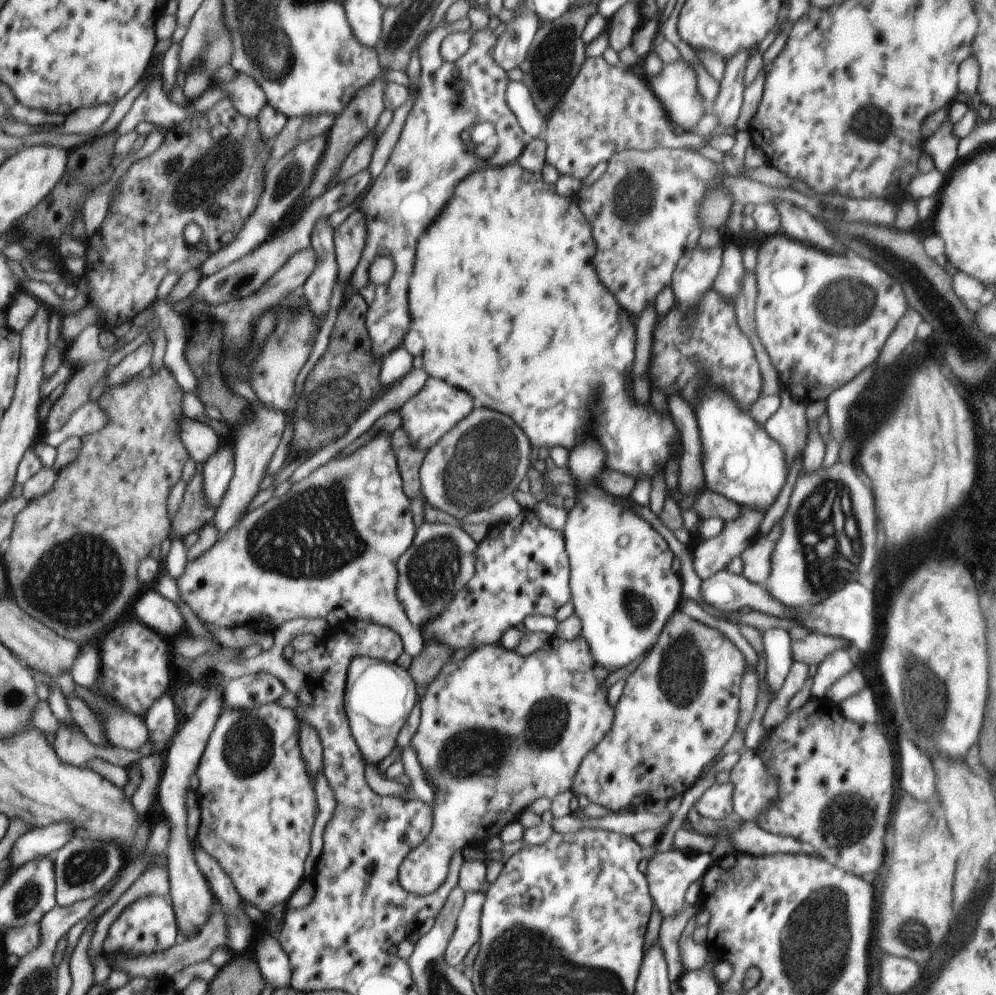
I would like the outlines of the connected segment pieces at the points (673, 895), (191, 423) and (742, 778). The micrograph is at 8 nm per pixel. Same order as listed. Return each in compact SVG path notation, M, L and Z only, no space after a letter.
M672 848L665 852L655 852L647 862L646 874L650 896L662 917L675 916L685 908L685 889L691 882L699 879L713 861L709 854L688 854Z
M185 415L181 420L181 440L183 440L183 444L186 444L193 460L202 465L213 456L213 452L217 448L221 448L223 441L213 430L213 426Z
M743 748L739 754L733 768L729 771L729 782L733 784L733 796L731 796L732 810L741 820L753 820L759 816L759 812L767 810L779 796L777 788L777 778L767 774L764 760L761 760L754 749Z

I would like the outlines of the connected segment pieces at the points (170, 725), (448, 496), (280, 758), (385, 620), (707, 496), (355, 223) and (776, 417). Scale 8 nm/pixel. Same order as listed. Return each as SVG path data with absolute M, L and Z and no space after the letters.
M166 693L163 694L161 700L157 700L151 706L145 720L147 720L149 732L151 732L151 742L155 742L155 752L163 754L171 736L181 727L173 698Z
M476 404L469 415L426 451L418 471L423 500L455 519L476 510L486 510L517 490L525 477L529 454L526 433L507 416Z
M277 701L273 704L257 706L253 710L248 708L245 708L245 710L226 708L219 717L218 723L211 733L210 742L206 746L206 752L203 754L201 762L199 762L203 768L199 768L198 778L198 798L201 810L197 840L211 856L217 858L217 862L223 866L223 870L227 874L233 874L233 880L237 882L235 886L241 892L243 900L255 904L259 910L269 912L269 914L279 902L287 904L305 879L303 875L303 872L305 872L305 860L307 860L307 856L311 852L311 832L313 832L313 826L315 826L315 820L317 820L317 792L315 792L315 784L313 784L313 778L311 778L309 768L307 768L307 761L303 760L301 725L302 722L299 720L299 716L297 716L297 711L294 708L285 708Z
M375 434L371 436L365 444L361 444L349 456L345 458L335 458L328 463L316 468L310 475L301 479L291 486L291 488L281 496L271 497L260 507L253 509L243 520L230 532L220 535L220 540L214 544L209 552L203 552L201 558L197 556L193 562L187 562L185 574L181 574L181 580L177 580L181 594L187 602L186 610L191 610L207 624L215 626L237 628L250 627L260 631L274 631L283 622L297 620L297 618L325 618L331 610L343 608L346 616L355 620L364 620L368 623L375 623L394 629L403 641L403 652L409 654L411 658L419 656L422 652L423 637L419 634L419 629L407 620L397 597L395 596L395 584L397 580L396 562L399 556L411 546L411 538L415 534L411 516L409 516L409 502L405 498L406 493L401 492L401 480L399 480L398 465L394 457L394 451L389 444L388 434Z
M703 490L701 494L697 492L697 500L693 504L695 504L693 509L700 519L711 518L715 515L725 523L739 516L739 507L733 500L709 490Z
M351 212L334 232L336 244L337 264L339 268L337 282L345 284L350 279L363 247L365 246L365 226L363 216L357 212Z
M788 392L778 394L779 408L767 418L764 424L767 436L775 440L783 449L787 462L787 470L797 456L803 454L803 448L808 435L808 425L805 418L805 403L795 402L796 398Z

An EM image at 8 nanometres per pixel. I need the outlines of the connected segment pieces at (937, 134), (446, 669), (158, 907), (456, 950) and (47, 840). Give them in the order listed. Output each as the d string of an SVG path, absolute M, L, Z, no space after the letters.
M946 115L925 144L925 155L931 158L935 170L939 172L949 170L953 164L957 164L955 152L959 138L952 134L952 126Z
M580 633L572 640L557 637L546 640L527 656L517 655L515 651L508 651L499 644L486 644L481 648L473 649L462 660L448 661L442 666L438 675L427 687L425 696L419 701L419 722L410 739L410 745L415 752L416 759L422 771L427 774L429 785L432 784L435 798L433 798L432 806L434 823L431 824L431 832L427 834L423 844L419 844L419 848L415 847L415 852L411 852L411 856L407 856L407 860L402 860L403 872L398 872L398 880L403 880L403 888L407 888L407 892L411 892L413 896L425 896L437 890L449 874L451 856L454 856L455 852L464 850L464 847L467 847L468 844L477 845L477 842L487 842L491 837L498 836L505 824L516 820L526 806L533 804L535 800L539 800L539 798L551 800L557 794L569 790L569 786L574 782L573 774L578 772L582 760L589 754L591 748L595 748L605 738L607 732L611 730L613 709L607 704L607 691L603 686L603 682L610 672L611 670L595 664L595 658L591 656L590 646L583 640Z
M151 894L151 896L137 900L134 904L129 904L121 912L121 916L110 928L104 945L104 954L105 957L107 955L117 956L117 954L153 955L169 950L180 940L178 916L173 902L159 894Z
M465 892L463 906L455 922L453 938L447 943L447 966L460 967L464 956L479 938L478 918L485 900L484 892Z
M55 822L47 828L31 829L23 834L13 846L13 866L17 869L27 861L43 856L54 856L65 844L77 837L77 826L73 822Z

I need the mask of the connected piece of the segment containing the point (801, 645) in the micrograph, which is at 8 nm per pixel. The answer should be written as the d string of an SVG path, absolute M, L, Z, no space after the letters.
M808 634L802 639L790 641L793 662L803 662L807 666L819 666L825 656L829 656L835 650L845 650L849 646L847 640L820 634Z

